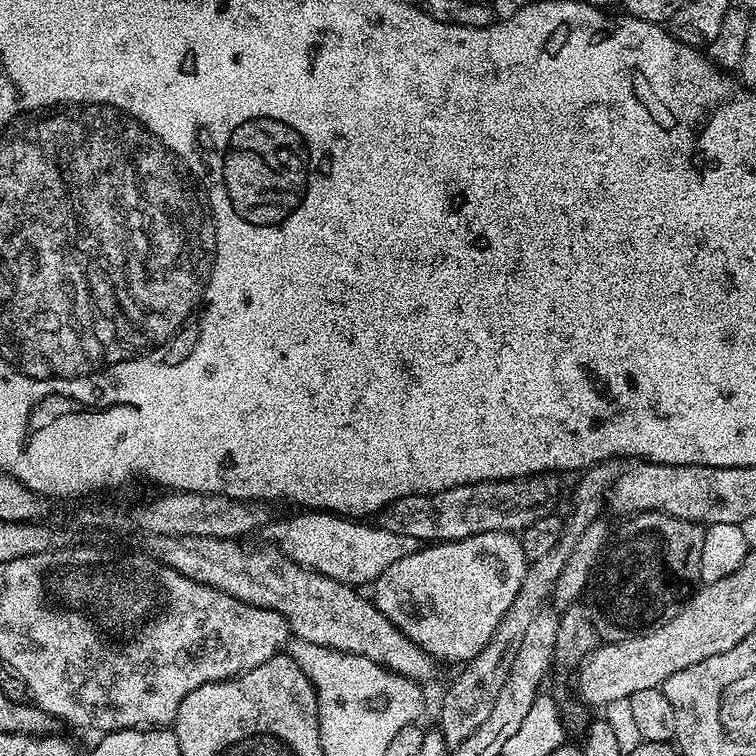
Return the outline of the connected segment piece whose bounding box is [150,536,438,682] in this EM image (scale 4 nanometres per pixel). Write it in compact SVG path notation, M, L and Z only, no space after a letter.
M201 536L151 537L151 555L160 563L178 570L191 580L222 590L234 598L256 608L274 610L282 614L291 635L303 642L314 642L317 649L333 648L370 658L390 672L397 672L407 680L425 682L435 674L438 662L420 649L396 624L381 614L375 603L359 596L357 589L334 578L326 578L309 568L295 564L275 546L243 548L239 539L219 540Z

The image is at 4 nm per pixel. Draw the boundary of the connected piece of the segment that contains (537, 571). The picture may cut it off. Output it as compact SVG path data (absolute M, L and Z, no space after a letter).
M605 462L596 464L593 468L585 468L579 473L580 481L572 492L572 509L564 520L564 533L562 538L558 538L558 546L554 546L554 550L547 552L543 558L529 563L526 578L522 578L522 590L518 590L518 598L510 602L510 610L506 610L490 642L486 642L484 649L473 660L467 661L459 669L461 672L449 682L448 689L440 700L440 724L438 724L438 730L444 736L449 749L458 747L466 737L474 734L474 730L478 730L478 726L486 722L490 710L494 710L494 698L498 698L498 690L502 690L510 674L510 664L522 646L522 638L526 635L530 621L534 619L534 614L545 611L547 604L544 603L555 593L558 574L562 574L562 566L566 566L570 554L574 554L574 545L577 544L578 538L582 538L586 526L601 519L608 492L622 471L621 465L618 465L616 462Z

